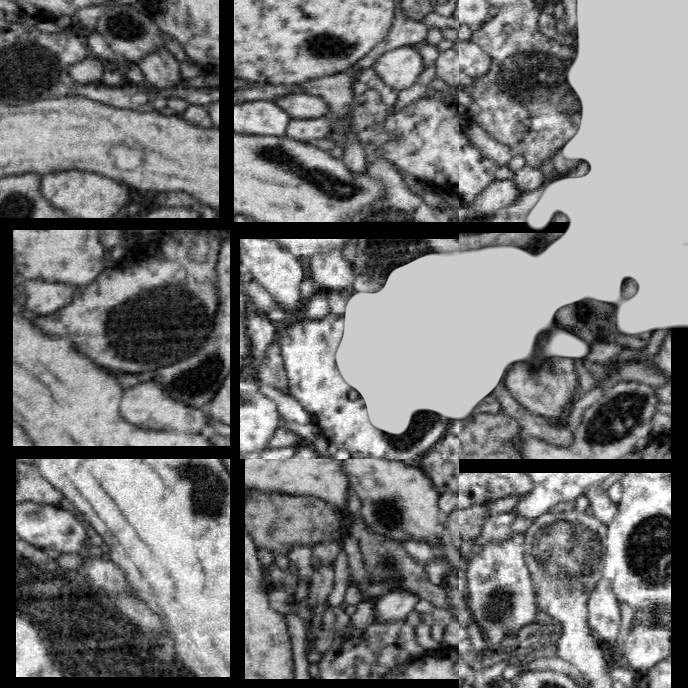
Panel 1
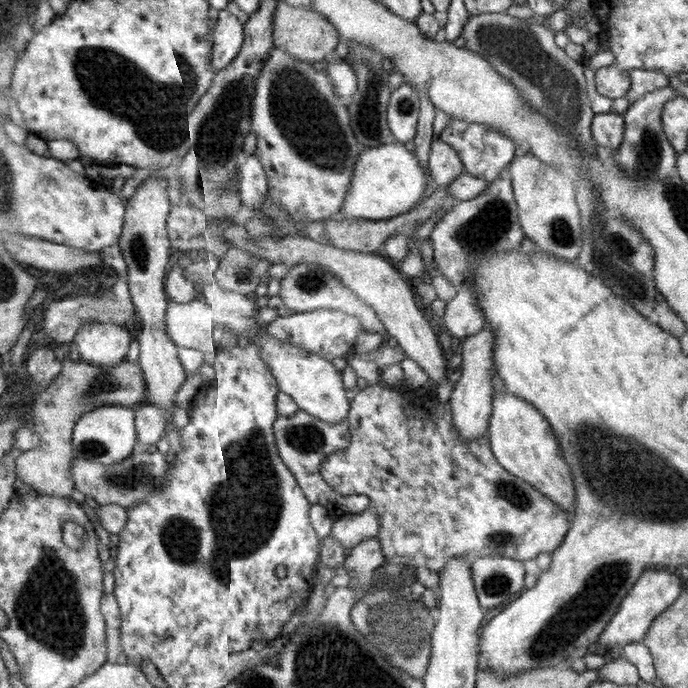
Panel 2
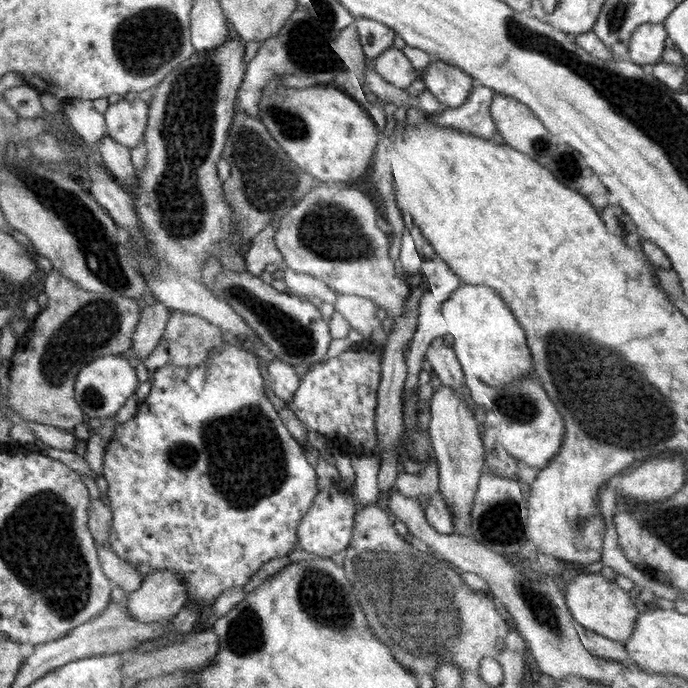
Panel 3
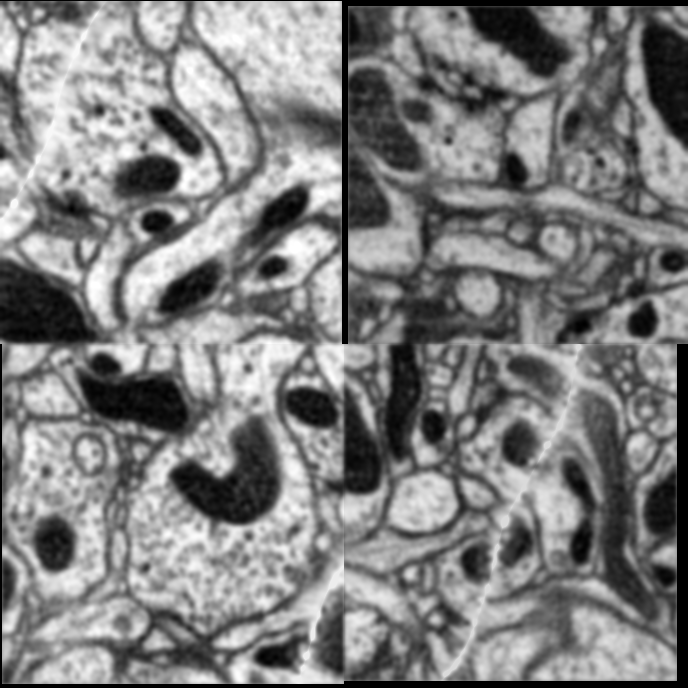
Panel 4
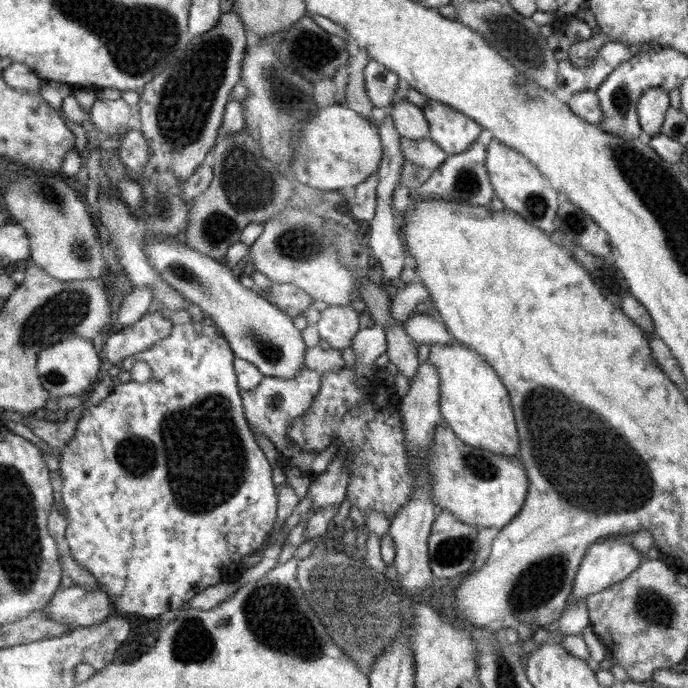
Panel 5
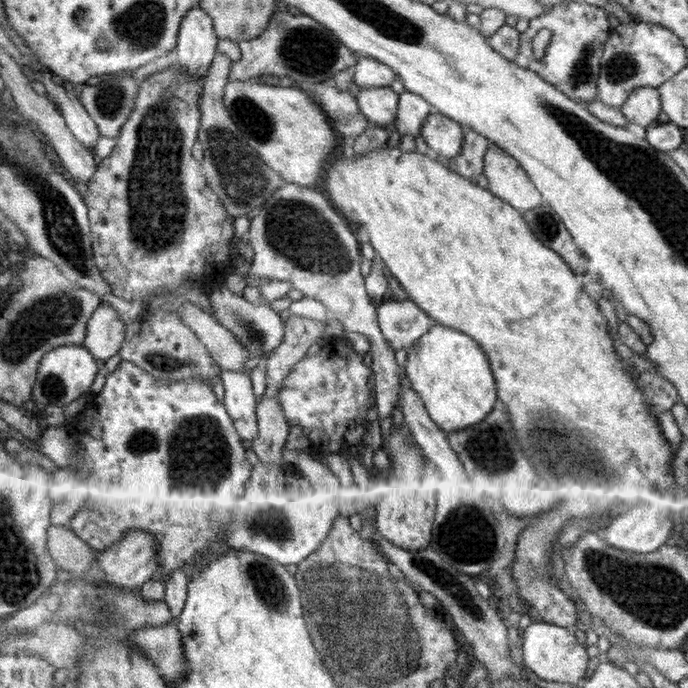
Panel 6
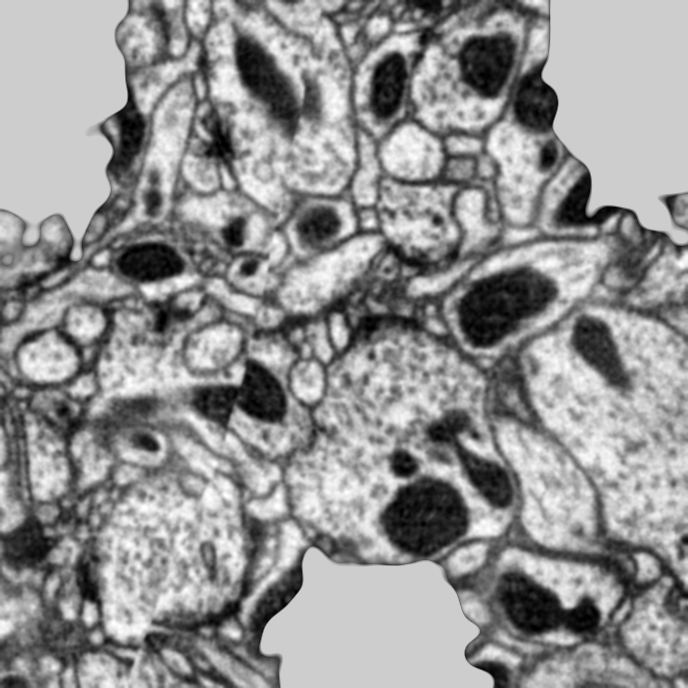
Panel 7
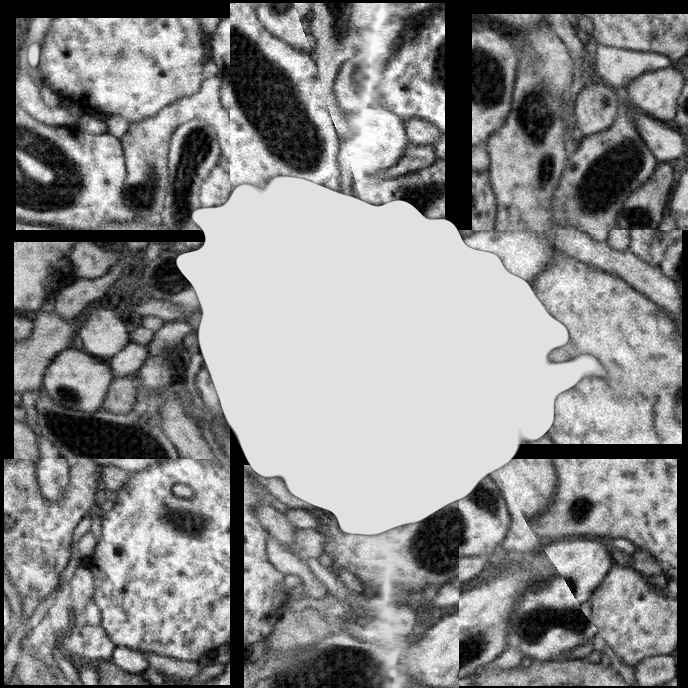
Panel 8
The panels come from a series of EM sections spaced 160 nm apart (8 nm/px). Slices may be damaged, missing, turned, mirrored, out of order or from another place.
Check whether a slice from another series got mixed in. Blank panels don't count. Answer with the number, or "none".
1

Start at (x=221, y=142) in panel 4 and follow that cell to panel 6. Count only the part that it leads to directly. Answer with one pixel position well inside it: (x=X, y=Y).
(x=447, y=368)

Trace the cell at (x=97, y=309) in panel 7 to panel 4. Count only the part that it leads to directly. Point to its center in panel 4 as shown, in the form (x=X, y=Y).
(x=478, y=292)

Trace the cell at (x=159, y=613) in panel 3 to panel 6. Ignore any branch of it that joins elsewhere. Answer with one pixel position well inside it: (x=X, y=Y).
(x=129, y=565)

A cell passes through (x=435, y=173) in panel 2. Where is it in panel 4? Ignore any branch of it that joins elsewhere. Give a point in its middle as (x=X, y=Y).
(x=475, y=495)

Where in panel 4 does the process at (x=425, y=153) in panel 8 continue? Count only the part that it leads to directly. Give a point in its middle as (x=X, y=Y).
(x=387, y=550)

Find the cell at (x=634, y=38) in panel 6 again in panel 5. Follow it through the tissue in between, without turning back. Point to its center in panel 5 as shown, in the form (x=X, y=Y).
(x=665, y=68)

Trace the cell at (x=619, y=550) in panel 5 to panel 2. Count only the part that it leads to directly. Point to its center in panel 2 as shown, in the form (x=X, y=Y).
(x=655, y=590)

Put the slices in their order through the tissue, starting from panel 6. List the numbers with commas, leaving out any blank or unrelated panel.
6, 3, 5, 2, 4, 8, 7

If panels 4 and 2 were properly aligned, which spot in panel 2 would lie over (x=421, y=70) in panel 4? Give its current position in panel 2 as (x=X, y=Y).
(x=39, y=142)

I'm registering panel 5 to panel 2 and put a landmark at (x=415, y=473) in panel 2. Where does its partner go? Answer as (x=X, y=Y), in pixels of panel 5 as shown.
(x=375, y=443)

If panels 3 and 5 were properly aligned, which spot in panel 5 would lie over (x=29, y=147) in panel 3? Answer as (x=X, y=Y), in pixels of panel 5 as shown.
(x=16, y=127)

